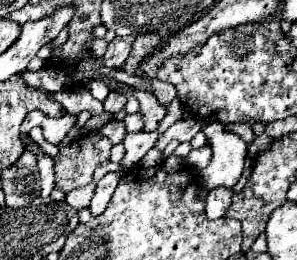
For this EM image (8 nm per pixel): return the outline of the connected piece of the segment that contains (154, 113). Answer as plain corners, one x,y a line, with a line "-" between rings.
126,89
126,95
134,95
140,101
140,115
144,121
146,131
156,131
160,121
166,115
166,109
156,101
156,97
150,91
138,91
138,89

